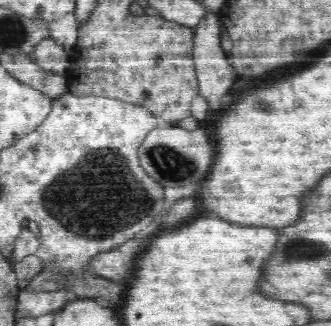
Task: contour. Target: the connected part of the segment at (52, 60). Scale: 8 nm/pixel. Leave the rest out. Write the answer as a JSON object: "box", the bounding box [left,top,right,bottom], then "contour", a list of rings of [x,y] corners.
{"box":[31,37,71,76],"contour":[[[52,37],[39,42],[32,51],[31,56],[35,64],[38,64],[43,71],[50,71],[63,76],[70,68],[71,56]]]}

